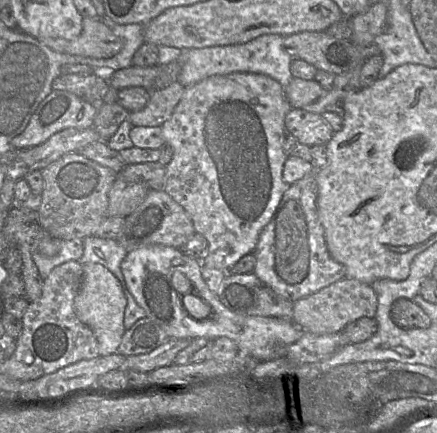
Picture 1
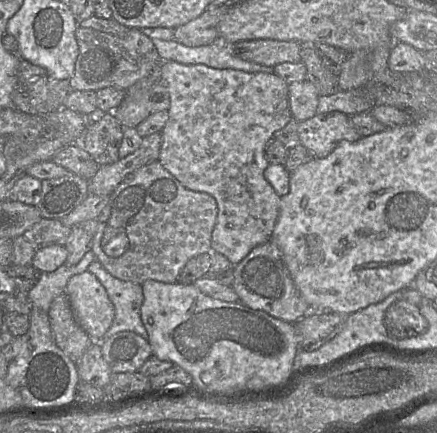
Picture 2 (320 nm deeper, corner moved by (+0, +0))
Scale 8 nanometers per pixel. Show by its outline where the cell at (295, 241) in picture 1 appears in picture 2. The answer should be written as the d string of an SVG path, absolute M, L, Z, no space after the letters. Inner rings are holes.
M271 241L254 247L235 265L232 288L242 304L289 323L297 322L311 311L296 287L279 247Z

